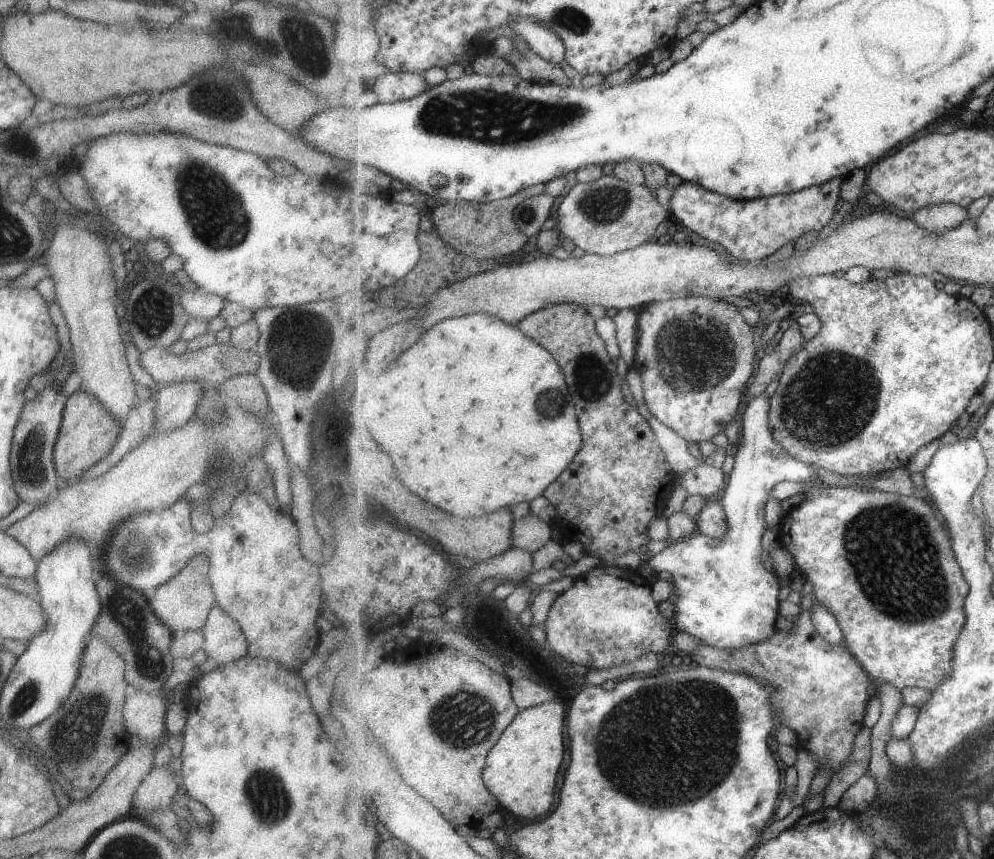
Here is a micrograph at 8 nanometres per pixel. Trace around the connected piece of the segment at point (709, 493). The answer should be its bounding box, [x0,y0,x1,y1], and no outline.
[677,462,726,498]

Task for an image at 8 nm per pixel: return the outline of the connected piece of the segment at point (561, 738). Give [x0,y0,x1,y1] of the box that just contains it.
[485,701,569,820]

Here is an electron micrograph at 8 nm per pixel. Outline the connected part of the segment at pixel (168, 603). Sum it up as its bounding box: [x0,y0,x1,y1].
[149,555,216,634]

